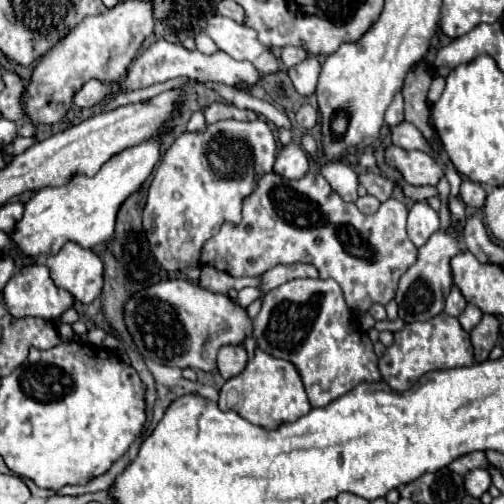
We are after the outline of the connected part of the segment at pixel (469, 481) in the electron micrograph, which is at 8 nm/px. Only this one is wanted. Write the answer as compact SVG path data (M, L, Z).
M471 470L465 476L465 490L473 498L479 498L483 492L487 492L489 486L491 486L491 476L487 470Z

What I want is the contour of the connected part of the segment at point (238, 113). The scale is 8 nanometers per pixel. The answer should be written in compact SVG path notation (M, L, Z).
M211 104L205 108L205 122L207 124L215 124L219 120L243 120L243 122L251 122L255 120L257 114L251 112L251 110L239 110L231 104Z

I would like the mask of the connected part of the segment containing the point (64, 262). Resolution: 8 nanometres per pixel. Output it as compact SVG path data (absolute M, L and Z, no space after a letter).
M65 244L55 256L45 260L53 282L67 290L77 302L91 304L103 288L103 264L91 250Z

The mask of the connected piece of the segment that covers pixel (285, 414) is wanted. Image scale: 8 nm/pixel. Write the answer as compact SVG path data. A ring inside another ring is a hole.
M257 348L255 356L249 360L247 368L239 376L229 378L221 386L219 408L233 410L255 426L275 430L281 424L295 422L297 418L305 416L311 410L311 404L307 400L303 382L301 382L299 374L295 372L295 366L287 360L275 360L273 356L267 356L265 352L259 352L259 348Z

